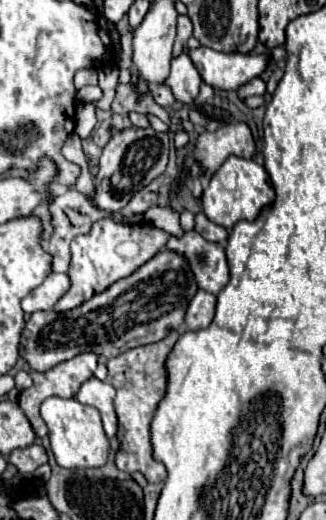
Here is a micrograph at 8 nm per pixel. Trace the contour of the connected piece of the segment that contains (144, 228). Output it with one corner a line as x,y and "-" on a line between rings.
100,219
92,225
92,229
84,235
74,237
72,241
72,263
68,269
72,287
68,293
54,305
56,313
64,313
76,309
78,305
86,303
90,297
106,291
114,281
128,277
130,273
138,271
154,253
166,247
168,233
150,225
150,223
118,223
112,219

